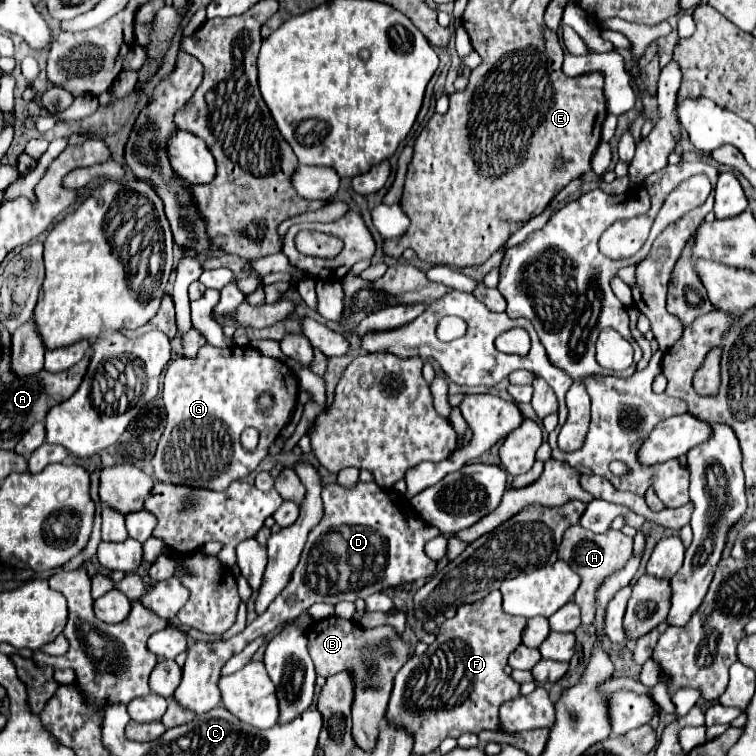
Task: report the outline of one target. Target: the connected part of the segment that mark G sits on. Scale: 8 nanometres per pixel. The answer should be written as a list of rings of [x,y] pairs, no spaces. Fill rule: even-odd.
[[[206,343],[200,347],[196,357],[176,357],[168,363],[162,395],[166,405],[166,429],[158,441],[158,449],[152,459],[156,481],[224,491],[232,481],[248,477],[266,457],[266,447],[280,435],[282,427],[288,423],[298,403],[298,377],[286,363],[264,357],[252,347],[218,349]],[[264,393],[270,393],[274,403],[270,409],[260,411],[258,397]],[[246,427],[254,427],[260,433],[260,443],[254,451],[246,451],[240,443],[240,433]]]

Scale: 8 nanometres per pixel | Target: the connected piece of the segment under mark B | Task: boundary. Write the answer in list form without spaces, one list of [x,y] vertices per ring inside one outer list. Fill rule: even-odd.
[[[328,617],[328,619],[322,619],[318,623],[314,623],[310,627],[310,633],[308,633],[308,649],[310,649],[310,655],[312,655],[312,661],[314,661],[314,667],[316,667],[316,673],[318,675],[336,675],[344,669],[350,669],[354,673],[354,683],[356,683],[356,693],[354,693],[354,705],[352,705],[352,737],[354,737],[354,743],[356,747],[360,747],[362,751],[372,751],[374,745],[376,745],[376,733],[378,733],[378,727],[380,727],[380,721],[386,713],[386,707],[388,707],[388,699],[390,699],[390,691],[392,691],[392,681],[394,681],[394,675],[398,673],[398,669],[410,659],[410,645],[404,643],[396,631],[388,625],[384,627],[376,627],[376,629],[362,629],[360,625],[356,625],[354,621],[346,621],[346,619],[340,619],[340,617]],[[388,641],[388,645],[392,647],[392,655],[380,655],[380,653],[370,653],[366,647],[368,645],[374,645],[374,643],[384,643]]]

